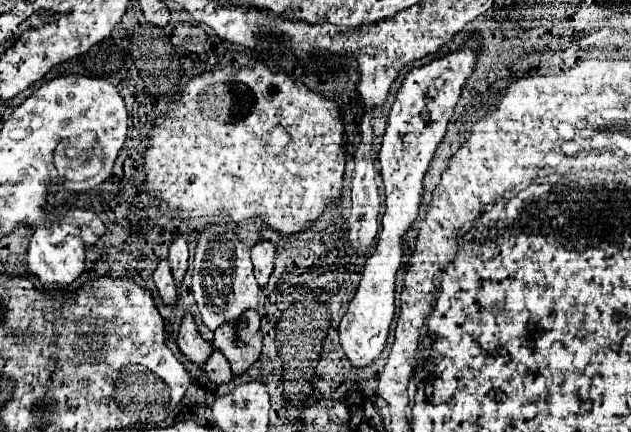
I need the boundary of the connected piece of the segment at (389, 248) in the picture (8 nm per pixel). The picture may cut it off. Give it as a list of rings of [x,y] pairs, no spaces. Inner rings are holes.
[[[468,39],[462,51],[454,51],[444,59],[432,61],[426,67],[410,69],[406,81],[396,93],[378,159],[386,191],[386,213],[382,217],[382,231],[378,235],[376,253],[366,259],[358,291],[340,321],[340,345],[354,369],[368,367],[380,357],[386,347],[390,323],[394,317],[394,279],[402,263],[402,237],[418,215],[420,199],[424,193],[422,179],[428,171],[438,143],[444,139],[446,125],[460,99],[462,85],[474,69],[474,49],[476,39]]]

